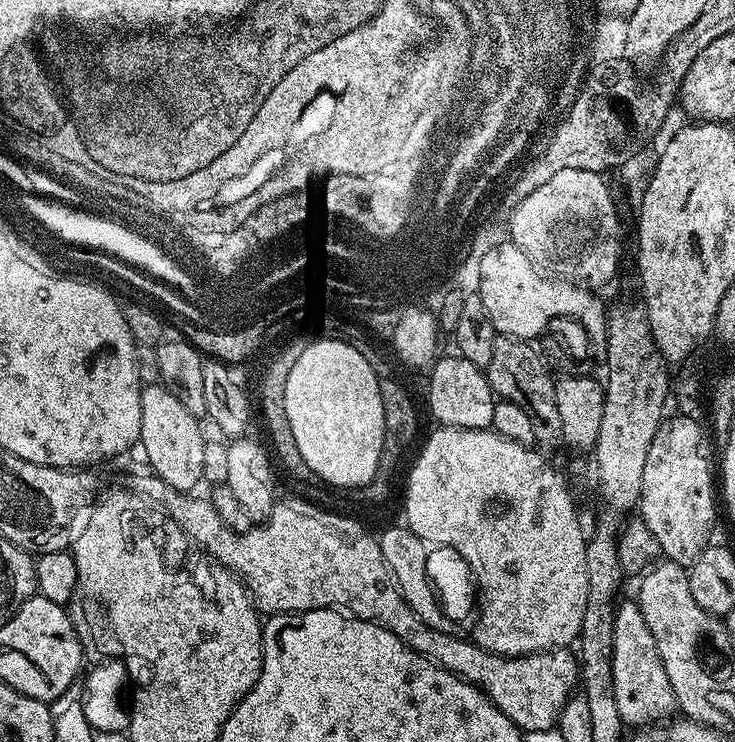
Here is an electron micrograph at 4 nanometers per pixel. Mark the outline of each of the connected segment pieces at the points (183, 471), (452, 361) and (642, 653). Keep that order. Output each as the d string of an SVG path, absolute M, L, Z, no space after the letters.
M157 382L141 387L142 398L142 426L140 427L139 447L144 447L144 456L148 459L151 471L162 482L174 486L174 490L192 492L195 484L203 481L202 450L206 443L206 436L200 433L201 421L186 406L182 406L180 399L173 392Z
M459 354L451 355L446 357L445 360L437 359L430 368L432 377L428 380L428 408L432 411L433 418L441 425L450 428L491 429L497 397L494 395L488 377L485 375L485 369L466 362L463 356Z
M621 599L616 606L612 677L614 702L618 702L618 714L625 725L652 726L667 721L677 711L674 686L670 686L670 678L666 678L666 666L662 666L654 634L650 634L650 626L646 626L646 618L642 618L642 610L635 599Z

